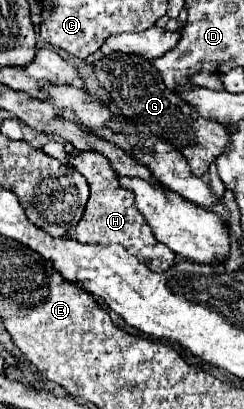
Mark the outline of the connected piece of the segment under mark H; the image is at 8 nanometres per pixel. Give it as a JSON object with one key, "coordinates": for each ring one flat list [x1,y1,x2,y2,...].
{"coordinates":[[93,150,79,152,79,156,69,158,73,168,81,172,91,188,91,196,85,208,81,222,75,228,75,238,83,244,121,244,129,254,139,258,141,264,149,266,153,272,165,272,173,266,175,254,161,242,155,240,149,224,133,206,133,192,119,186,115,170,109,166,109,160]]}

